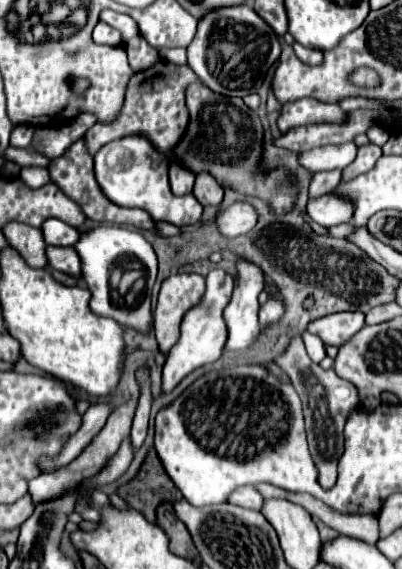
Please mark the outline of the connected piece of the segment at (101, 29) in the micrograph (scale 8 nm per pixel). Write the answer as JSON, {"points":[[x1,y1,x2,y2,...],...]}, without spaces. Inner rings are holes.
{"points":[[98,21,92,33,92,39,102,45,120,45,120,33,116,33,116,29,108,27,104,21]]}

